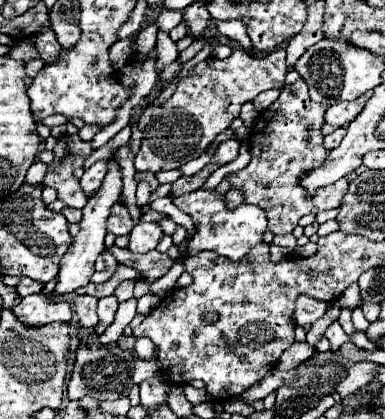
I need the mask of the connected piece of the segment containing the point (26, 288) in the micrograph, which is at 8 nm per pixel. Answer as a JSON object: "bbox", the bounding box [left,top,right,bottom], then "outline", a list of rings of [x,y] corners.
{"bbox":[17,278,55,298],"outline":[[[23,278],[19,284],[17,284],[17,292],[25,298],[29,294],[35,294],[35,292],[45,292],[45,294],[51,294],[55,288],[55,280],[47,282],[47,284],[39,284],[39,282],[33,282],[31,278]]]}

